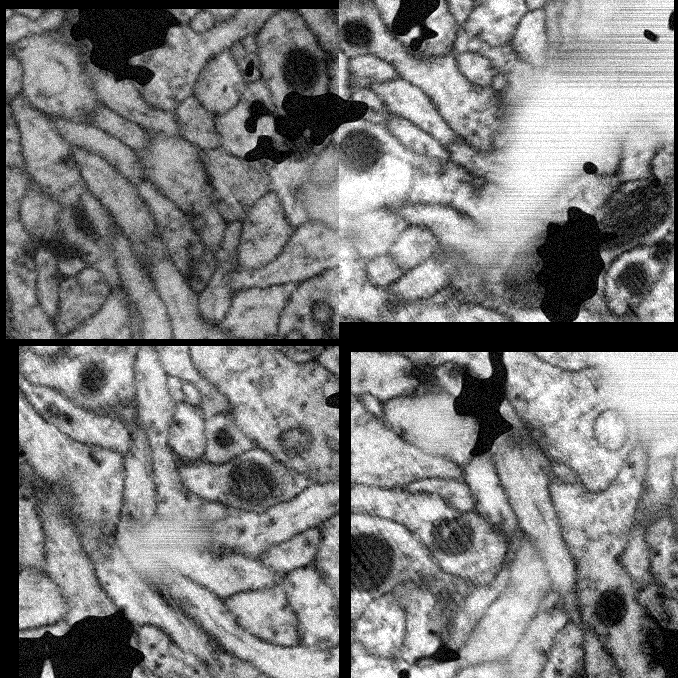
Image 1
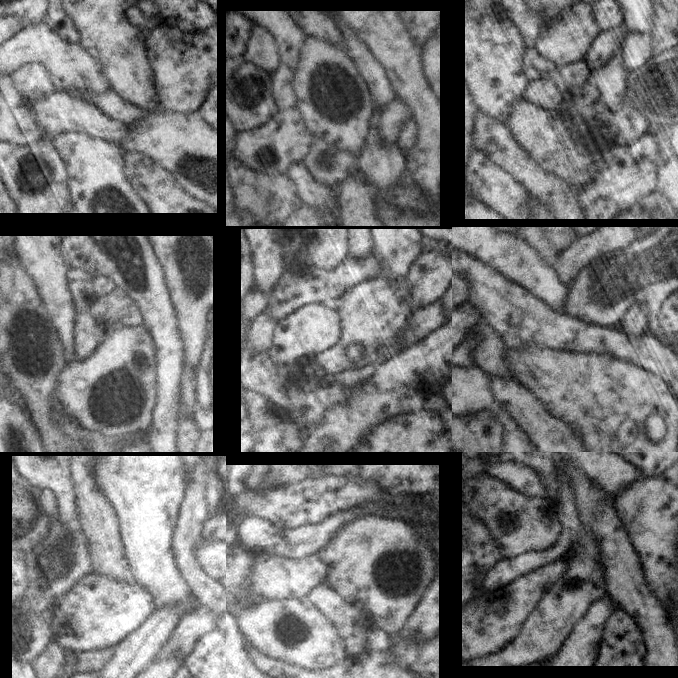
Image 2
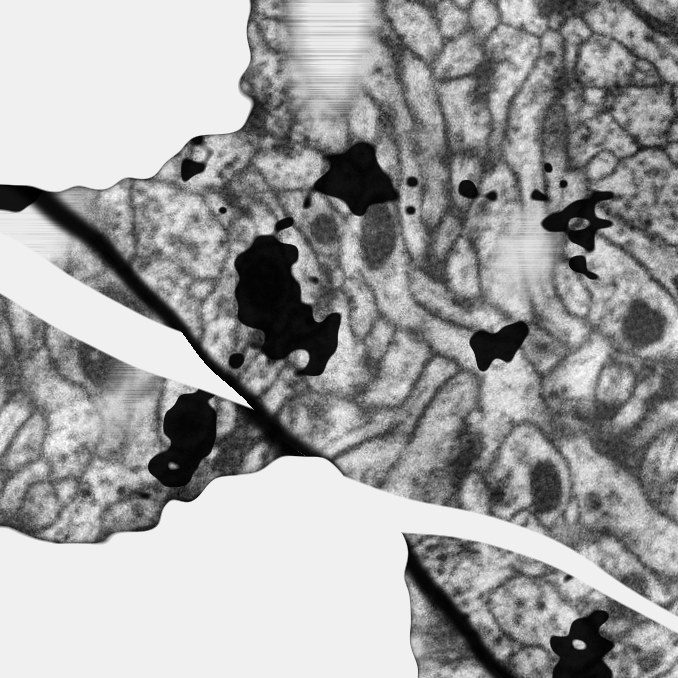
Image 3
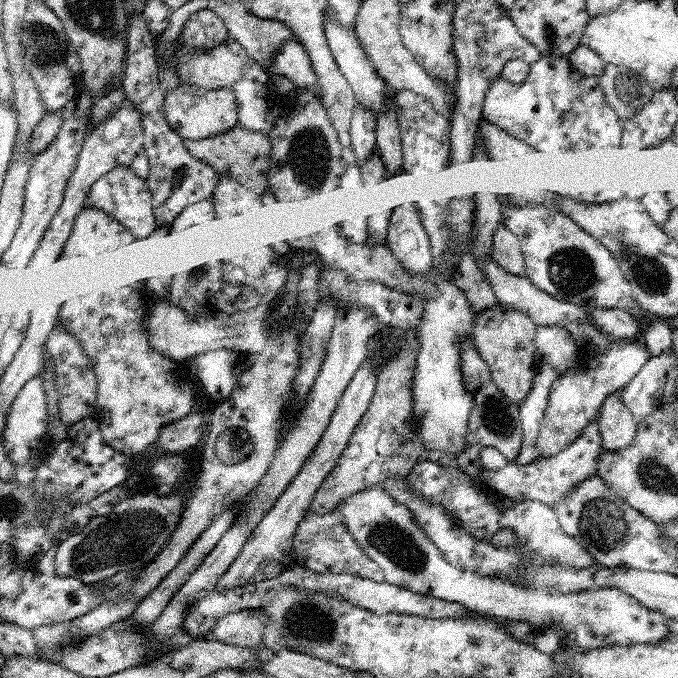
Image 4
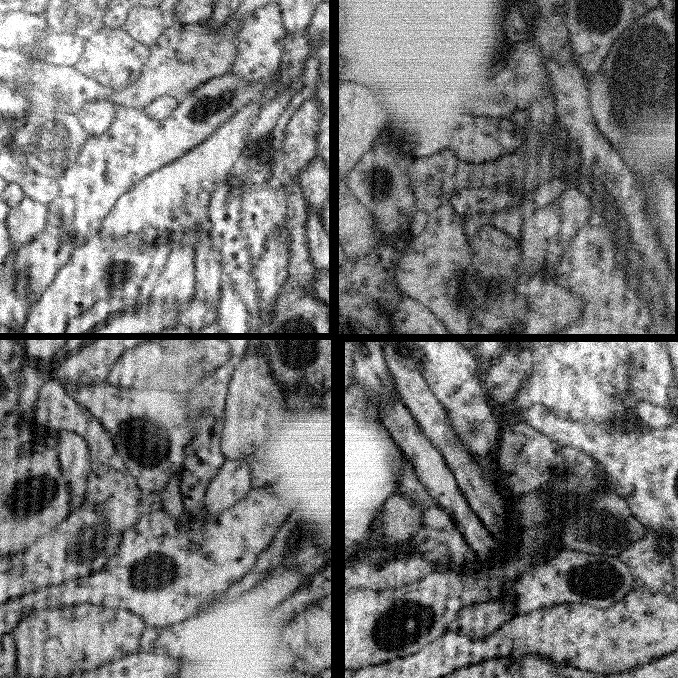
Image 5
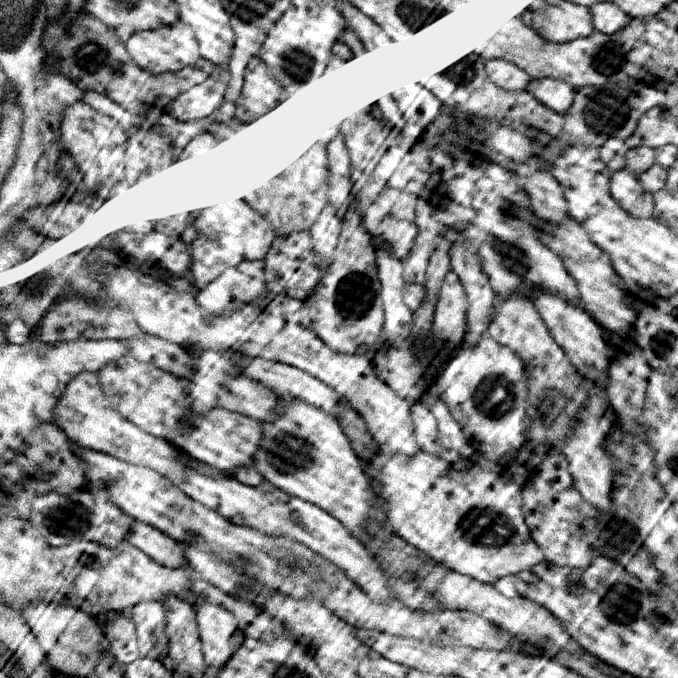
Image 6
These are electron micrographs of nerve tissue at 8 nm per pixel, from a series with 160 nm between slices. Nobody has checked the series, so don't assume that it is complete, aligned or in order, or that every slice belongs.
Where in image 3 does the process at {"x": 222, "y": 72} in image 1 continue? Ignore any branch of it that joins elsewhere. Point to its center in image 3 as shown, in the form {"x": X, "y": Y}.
{"x": 322, "y": 126}

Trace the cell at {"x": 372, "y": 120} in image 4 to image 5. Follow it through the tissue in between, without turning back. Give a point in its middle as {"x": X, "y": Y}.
{"x": 314, "y": 182}

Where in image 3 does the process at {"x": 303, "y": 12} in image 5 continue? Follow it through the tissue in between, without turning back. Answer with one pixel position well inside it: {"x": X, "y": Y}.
{"x": 484, "y": 17}

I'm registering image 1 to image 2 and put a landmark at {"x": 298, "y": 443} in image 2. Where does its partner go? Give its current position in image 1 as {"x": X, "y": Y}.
{"x": 244, "y": 432}

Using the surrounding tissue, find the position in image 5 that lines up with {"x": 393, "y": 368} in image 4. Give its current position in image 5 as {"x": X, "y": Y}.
{"x": 294, "y": 367}

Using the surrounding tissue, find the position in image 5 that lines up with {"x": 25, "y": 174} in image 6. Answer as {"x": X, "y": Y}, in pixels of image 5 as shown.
{"x": 628, "y": 259}

